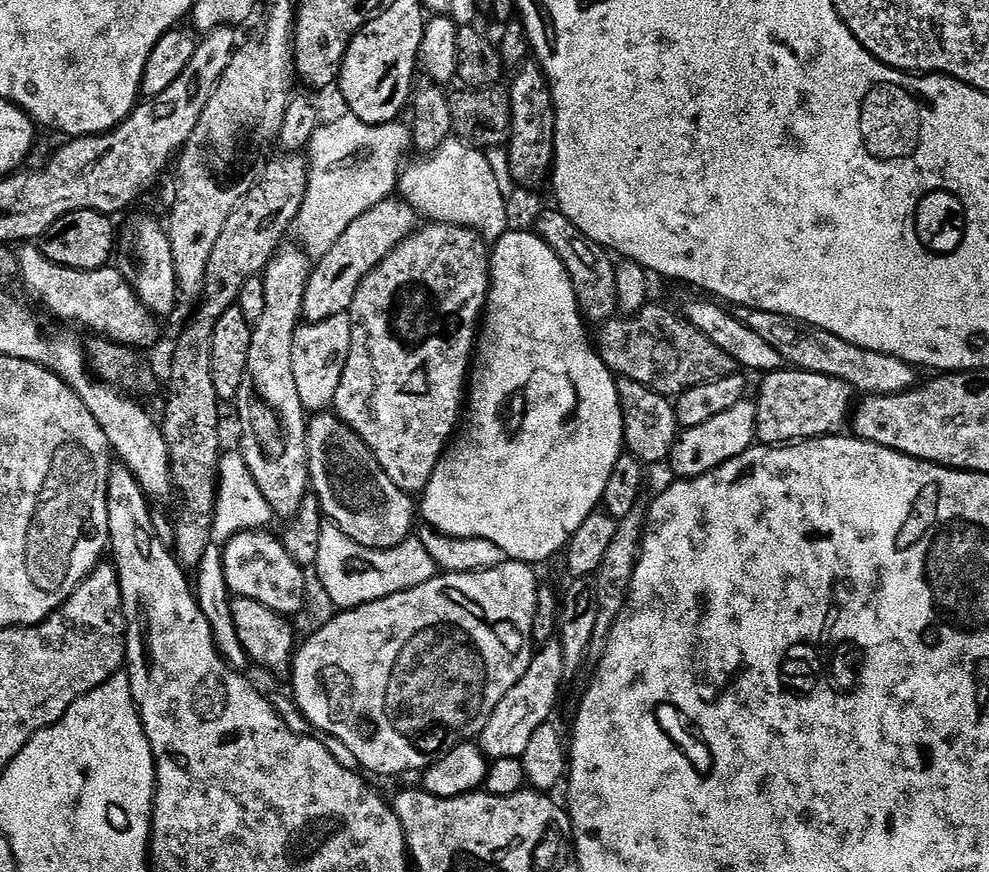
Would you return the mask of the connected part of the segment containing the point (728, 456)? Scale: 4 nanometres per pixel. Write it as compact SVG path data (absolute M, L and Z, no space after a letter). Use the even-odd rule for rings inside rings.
M745 398L738 402L726 414L718 414L718 418L710 418L710 422L702 422L702 426L685 428L676 437L676 443L670 449L672 468L680 478L701 476L721 468L735 456L753 447L756 440L756 406L751 399Z

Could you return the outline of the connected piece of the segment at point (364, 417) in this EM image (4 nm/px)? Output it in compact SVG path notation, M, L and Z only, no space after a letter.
M428 222L425 225L425 228L424 225L417 227L416 231L405 238L383 262L377 264L376 269L369 272L367 278L358 286L350 309L352 341L349 358L342 365L334 401L335 415L355 431L365 446L374 453L375 463L386 477L388 484L405 494L423 493L434 474L437 462L444 455L457 431L455 430L456 423L459 420L461 423L462 405L466 400L466 381L470 376L470 361L473 359L474 345L478 340L478 325L481 323L482 313L488 303L490 283L490 248L484 237L479 236L472 228L463 228L457 224Z

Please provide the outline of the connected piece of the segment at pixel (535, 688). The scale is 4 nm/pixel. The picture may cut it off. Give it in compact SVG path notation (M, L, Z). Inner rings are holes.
M533 657L526 674L495 707L490 722L478 738L481 748L489 759L521 759L528 748L528 742L535 739L537 730L552 718L551 714L556 706L560 684L565 674L561 663L551 665L546 658Z

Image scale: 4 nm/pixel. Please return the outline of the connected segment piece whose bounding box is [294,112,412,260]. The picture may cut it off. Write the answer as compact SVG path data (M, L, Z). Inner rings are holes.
M345 113L332 122L321 123L311 137L306 156L309 161L306 198L296 216L294 225L297 240L309 257L319 260L333 248L338 238L349 229L355 218L360 218L366 210L389 199L399 187L402 156L412 146L411 127L395 120L380 125L362 122L352 113Z

